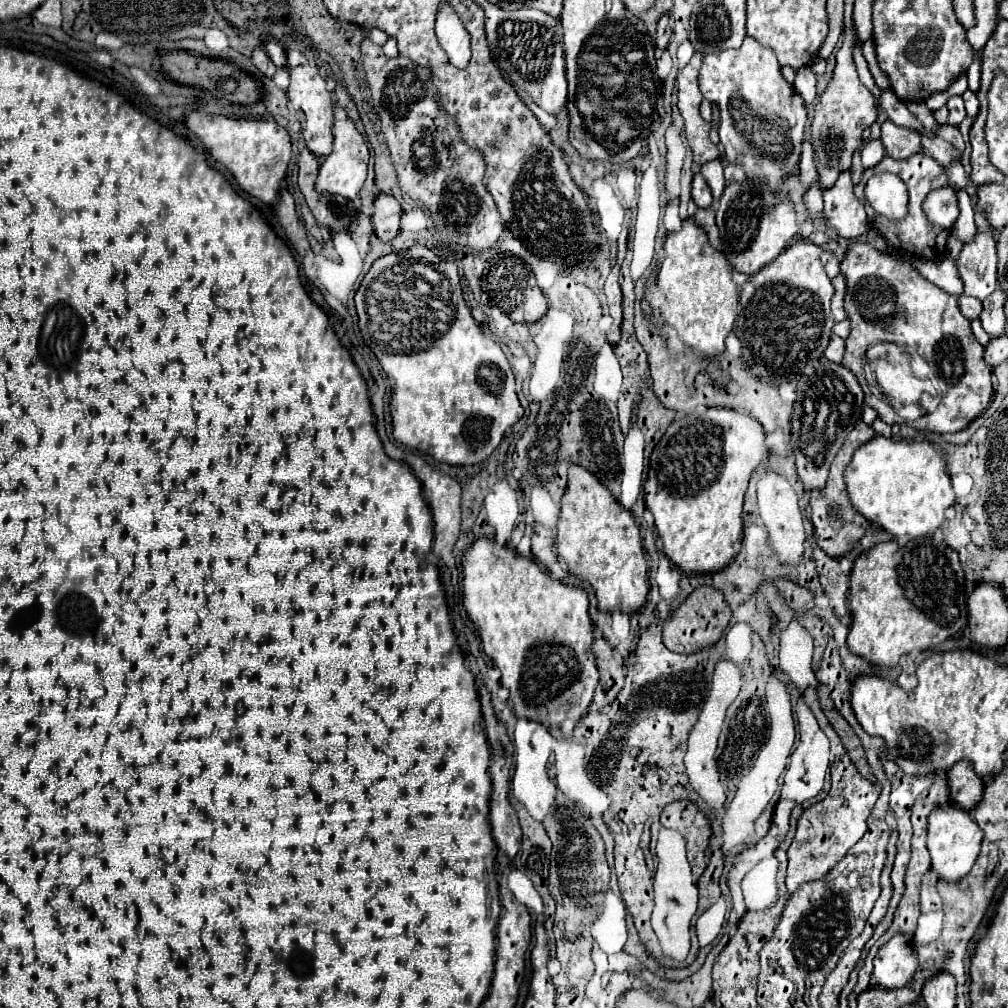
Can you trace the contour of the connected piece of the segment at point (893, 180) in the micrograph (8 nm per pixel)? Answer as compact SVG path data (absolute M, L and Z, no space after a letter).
M880 173L870 177L866 183L866 199L876 209L876 213L896 221L908 211L908 193L904 181L892 173Z

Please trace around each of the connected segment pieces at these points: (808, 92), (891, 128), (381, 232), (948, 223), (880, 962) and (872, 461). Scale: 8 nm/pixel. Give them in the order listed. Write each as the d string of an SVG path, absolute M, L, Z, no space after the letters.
M804 65L798 69L794 89L796 89L796 93L802 95L806 105L814 101L814 97L816 97L816 75L812 71L812 65Z
M890 119L882 123L882 143L886 147L886 155L890 155L892 159L904 159L918 153L922 149L920 139L920 133L898 127Z
M378 193L376 201L374 201L372 225L374 225L374 233L380 241L384 241L384 243L394 241L394 237L400 231L400 217L402 217L400 203L392 195Z
M946 185L944 189L936 189L924 201L924 211L928 219L944 229L950 229L958 219L958 195L956 189Z
M896 933L880 947L874 959L872 981L876 985L884 985L886 989L898 989L912 979L916 969L918 957L912 949L912 941L904 937L904 933Z
M876 435L872 441L856 449L852 463L844 471L844 479L848 483L852 505L870 523L888 531L898 541L898 545L906 545L908 541L922 535L932 535L942 525L944 511L954 505L954 491L946 461L930 441L892 441Z

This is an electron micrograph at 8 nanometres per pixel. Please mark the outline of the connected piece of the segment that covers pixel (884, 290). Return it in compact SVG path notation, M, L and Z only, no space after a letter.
M862 241L850 243L840 267L848 283L844 307L852 323L842 365L860 381L866 395L866 405L876 409L882 421L902 423L900 417L894 417L894 409L890 405L878 405L878 395L866 383L862 369L866 349L878 343L878 327L890 327L892 341L916 349L918 355L930 363L940 383L940 405L932 413L916 419L914 427L934 433L956 433L966 429L980 413L986 411L992 401L992 367L982 361L984 347L976 341L970 321L960 313L958 297L918 275L908 261L894 259L890 253L876 251L872 245Z

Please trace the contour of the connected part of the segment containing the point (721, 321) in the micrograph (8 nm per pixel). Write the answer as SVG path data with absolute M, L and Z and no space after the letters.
M684 219L682 227L664 239L666 257L660 267L658 285L666 299L660 305L660 317L672 325L682 343L698 355L718 355L724 351L724 339L738 317L740 289L732 279L734 271L726 257L710 245L704 229L694 223L692 219Z

